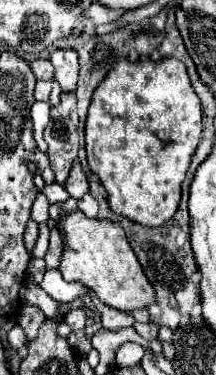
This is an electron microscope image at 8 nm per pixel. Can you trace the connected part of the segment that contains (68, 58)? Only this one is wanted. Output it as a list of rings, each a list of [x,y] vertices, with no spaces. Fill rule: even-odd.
[[[53,50],[51,64],[55,66],[55,82],[59,82],[61,92],[75,92],[77,76],[79,76],[79,62],[75,50]]]

